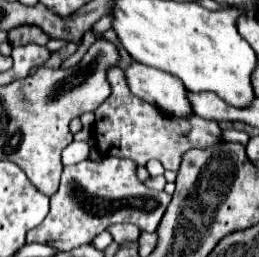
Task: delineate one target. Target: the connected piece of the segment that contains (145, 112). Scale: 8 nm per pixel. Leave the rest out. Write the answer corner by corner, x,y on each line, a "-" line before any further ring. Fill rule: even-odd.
122,69
108,71
108,81
112,85
110,97
96,109
96,145
102,155
128,157
138,165
146,165
150,159
158,159
164,169
178,169
184,151
204,149
222,143
222,129
216,121
192,117
180,123
172,123
172,119
164,119
156,107
144,103
126,87
126,77

